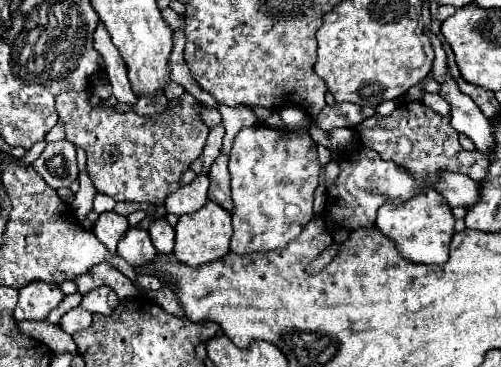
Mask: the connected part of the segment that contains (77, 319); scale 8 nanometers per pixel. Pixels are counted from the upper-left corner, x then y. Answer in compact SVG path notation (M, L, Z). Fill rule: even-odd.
M82 306L72 308L72 310L66 312L66 314L62 316L62 320L60 320L60 328L62 328L64 332L68 332L68 334L74 334L74 332L78 332L78 330L84 330L84 328L88 328L90 324L92 324L92 314L90 314L86 308L82 308Z

